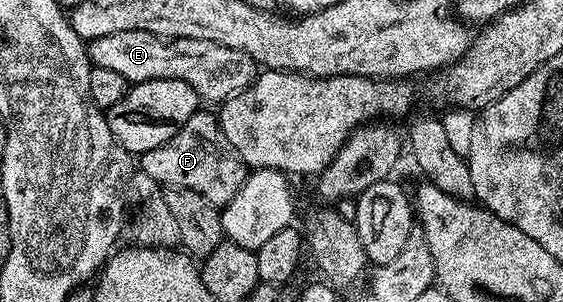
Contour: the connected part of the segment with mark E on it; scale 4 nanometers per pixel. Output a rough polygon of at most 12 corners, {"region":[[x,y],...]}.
{"region":[[144,30],[90,39],[92,66],[129,84],[185,80],[221,104],[257,63],[213,40]]}

